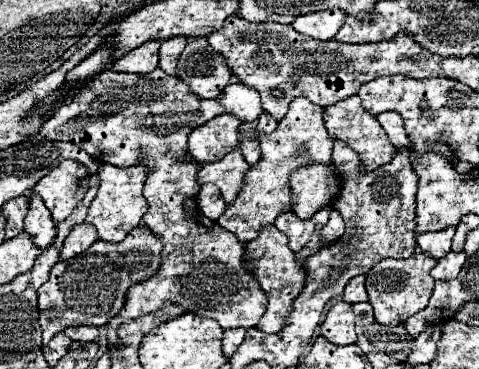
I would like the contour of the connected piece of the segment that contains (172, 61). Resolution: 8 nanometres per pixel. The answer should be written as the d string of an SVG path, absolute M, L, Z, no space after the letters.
M178 36L178 38L170 38L164 40L160 44L160 68L168 74L176 74L176 64L178 64L178 56L182 54L186 46L186 38Z

